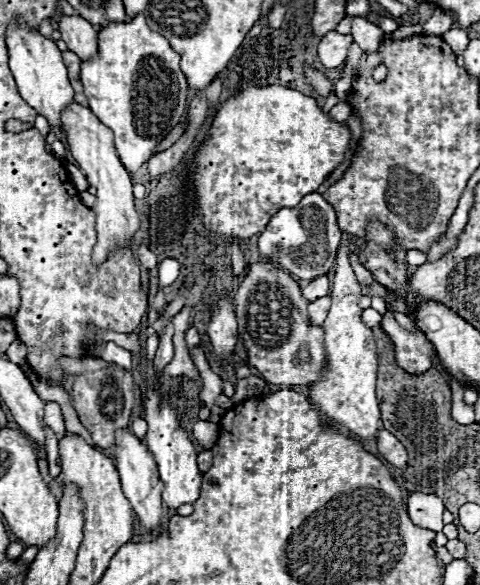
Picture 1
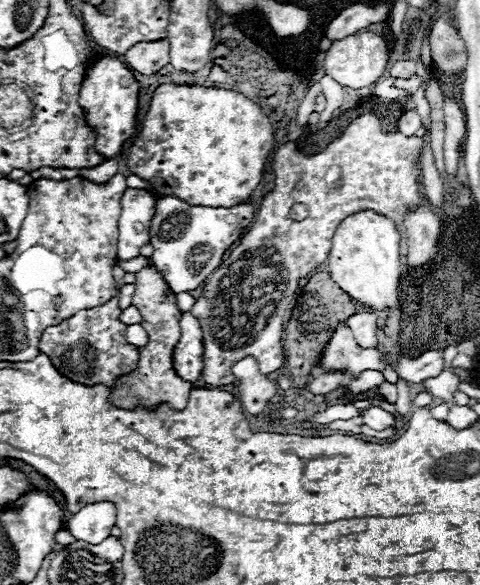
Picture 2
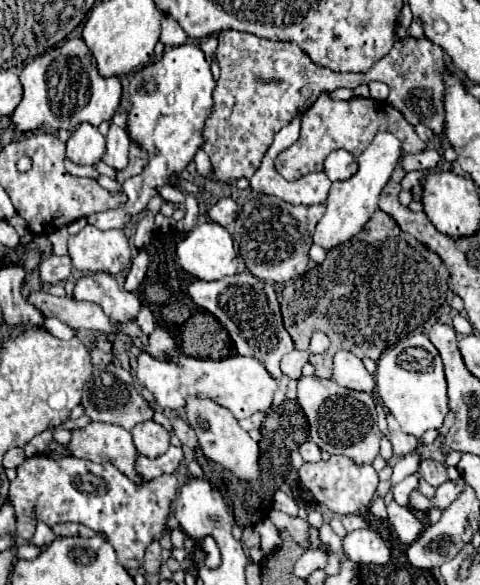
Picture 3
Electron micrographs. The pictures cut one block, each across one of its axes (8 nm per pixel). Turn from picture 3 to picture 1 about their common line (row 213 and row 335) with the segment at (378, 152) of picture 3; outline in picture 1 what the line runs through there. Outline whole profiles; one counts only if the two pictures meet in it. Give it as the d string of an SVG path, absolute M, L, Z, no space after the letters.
M346 234L338 248L336 256L336 274L330 284L332 308L324 322L326 332L326 374L324 380L310 384L310 400L316 404L328 418L336 420L340 426L348 428L348 432L358 440L372 440L380 428L380 410L376 402L376 374L378 374L378 352L376 340L368 326L362 322L362 308L360 308L360 284L354 276L350 266L350 250L346 244Z

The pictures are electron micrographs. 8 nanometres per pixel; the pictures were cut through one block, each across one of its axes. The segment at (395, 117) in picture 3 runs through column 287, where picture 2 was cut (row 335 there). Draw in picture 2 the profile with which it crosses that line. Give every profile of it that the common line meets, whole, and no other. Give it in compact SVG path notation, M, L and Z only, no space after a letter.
M144 268L136 272L136 294L132 300L134 306L142 312L142 328L148 332L148 344L140 348L140 362L138 370L132 372L128 378L122 378L124 386L114 388L110 394L112 402L122 406L122 408L132 408L136 402L142 402L146 406L158 404L158 402L168 402L170 406L182 410L188 402L188 394L194 384L184 382L172 368L172 350L180 338L180 326L178 320L182 312L176 306L174 292L168 288L168 284L162 280L158 270Z

